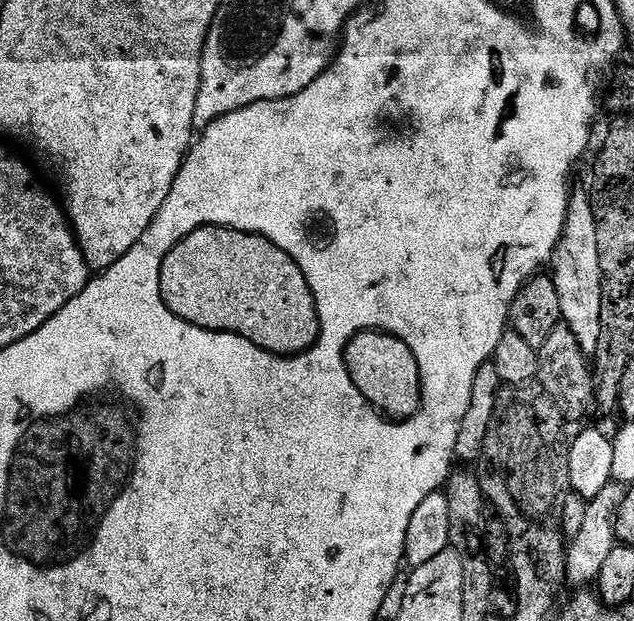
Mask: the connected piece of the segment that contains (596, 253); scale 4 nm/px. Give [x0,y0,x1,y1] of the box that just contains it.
[552,188,602,354]

